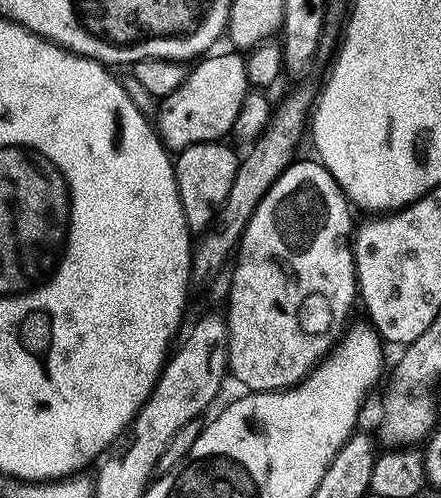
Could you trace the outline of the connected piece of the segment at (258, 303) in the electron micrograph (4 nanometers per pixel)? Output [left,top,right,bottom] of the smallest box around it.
[227,158,359,392]

